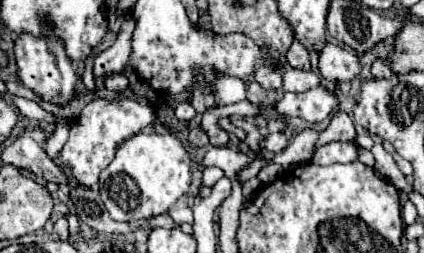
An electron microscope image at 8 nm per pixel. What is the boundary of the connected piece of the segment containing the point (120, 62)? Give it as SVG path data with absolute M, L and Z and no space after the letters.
M126 16L124 24L122 24L122 34L118 36L118 40L108 50L104 50L102 54L98 54L94 58L94 64L92 64L94 78L104 78L104 76L118 74L118 72L124 70L126 60L130 56L132 30L134 30L134 18Z

